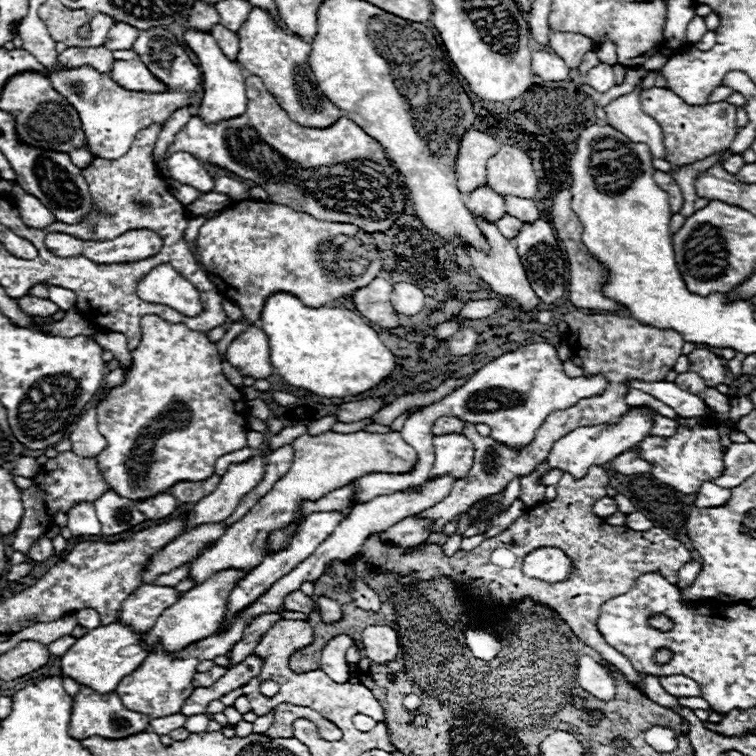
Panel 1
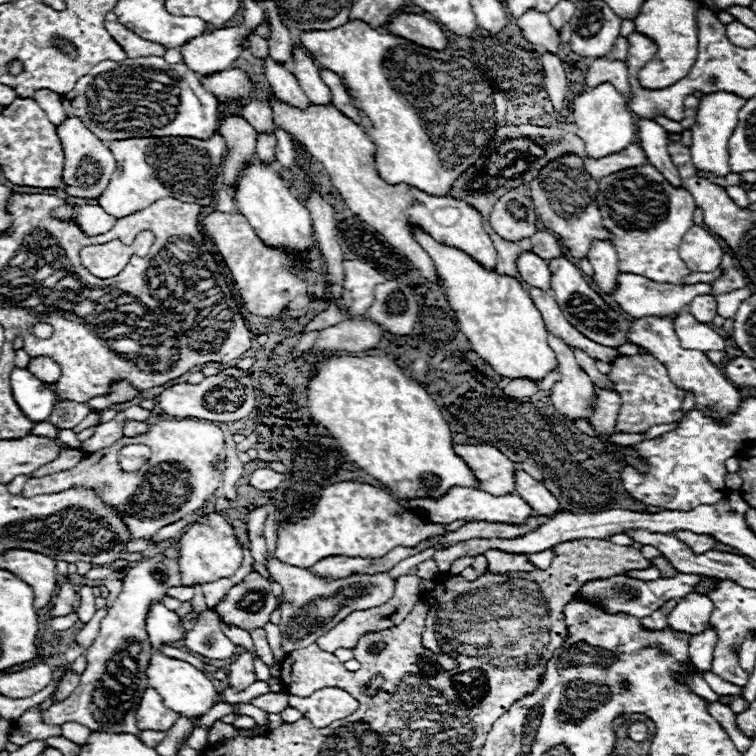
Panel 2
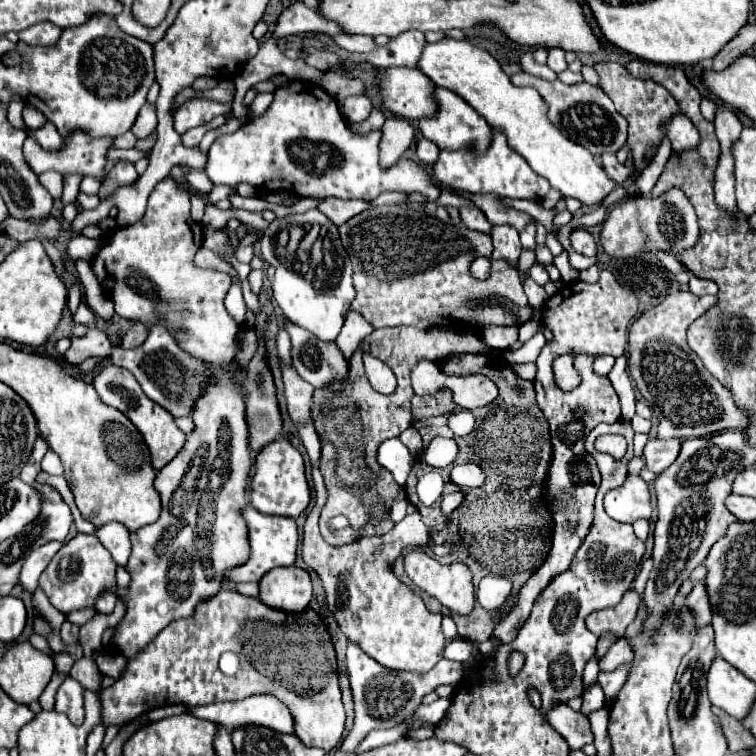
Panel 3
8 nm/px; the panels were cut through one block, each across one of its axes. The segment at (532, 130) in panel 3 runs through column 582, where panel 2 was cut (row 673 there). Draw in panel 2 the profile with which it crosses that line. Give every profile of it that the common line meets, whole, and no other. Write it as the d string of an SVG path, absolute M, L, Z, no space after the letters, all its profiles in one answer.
M154 654L150 658L150 668L146 672L148 672L146 676L148 676L150 688L156 688L156 692L162 696L166 708L178 712L180 716L184 716L188 720L194 720L194 718L202 716L204 712L208 712L220 700L220 694L214 688L212 680L188 662L168 658L168 656L162 656L162 654Z

